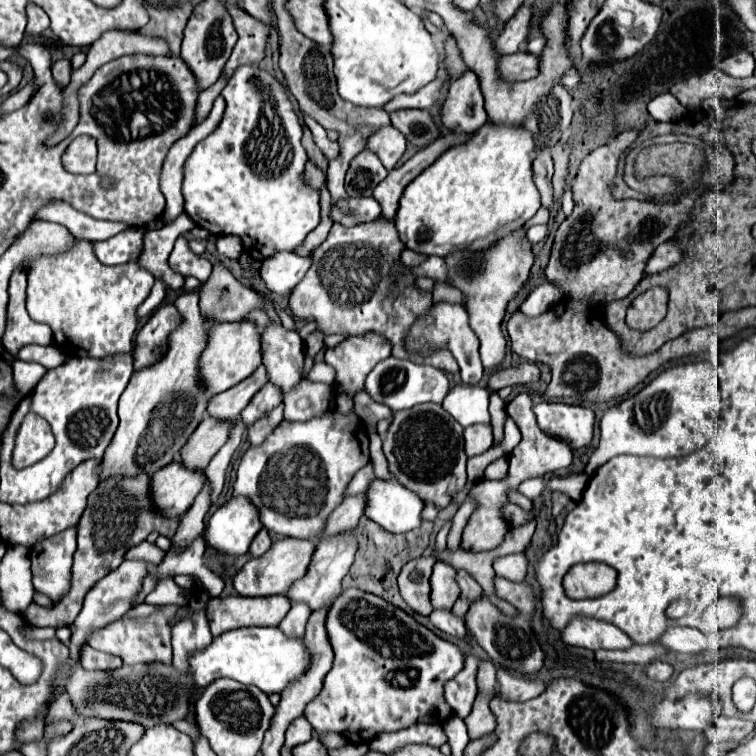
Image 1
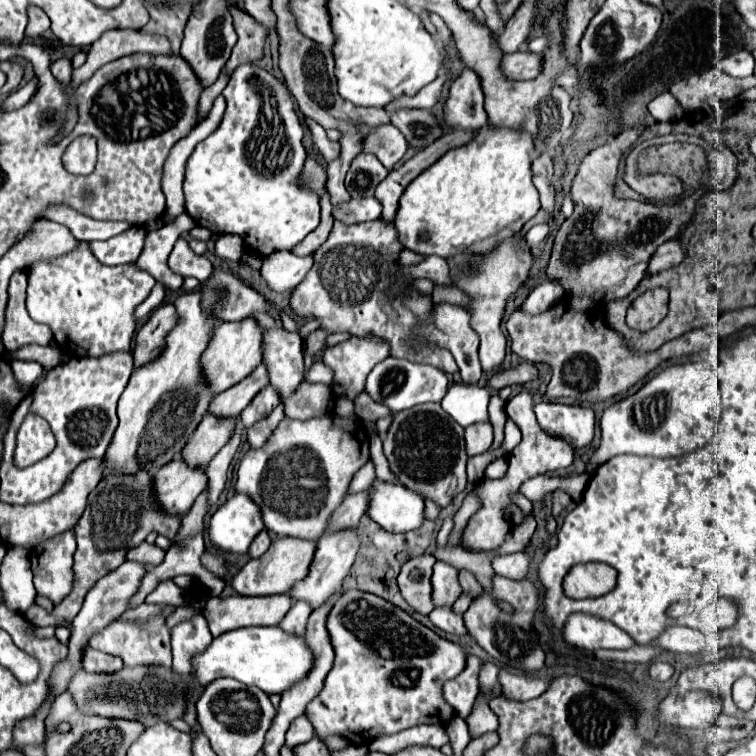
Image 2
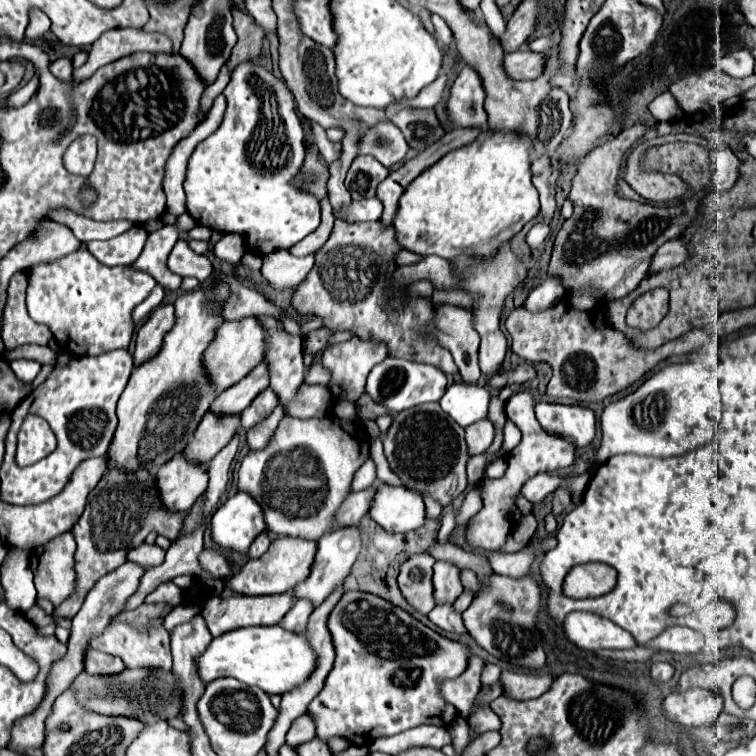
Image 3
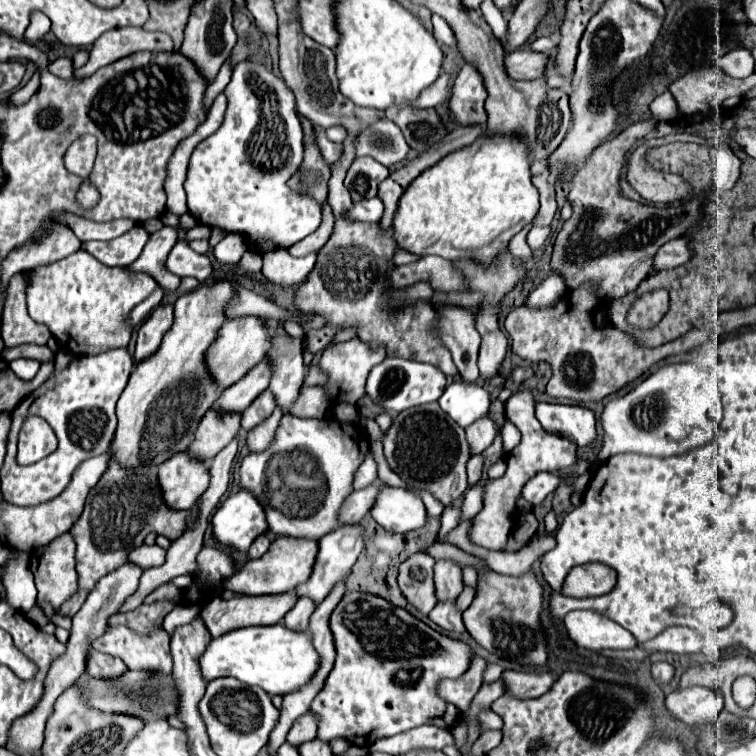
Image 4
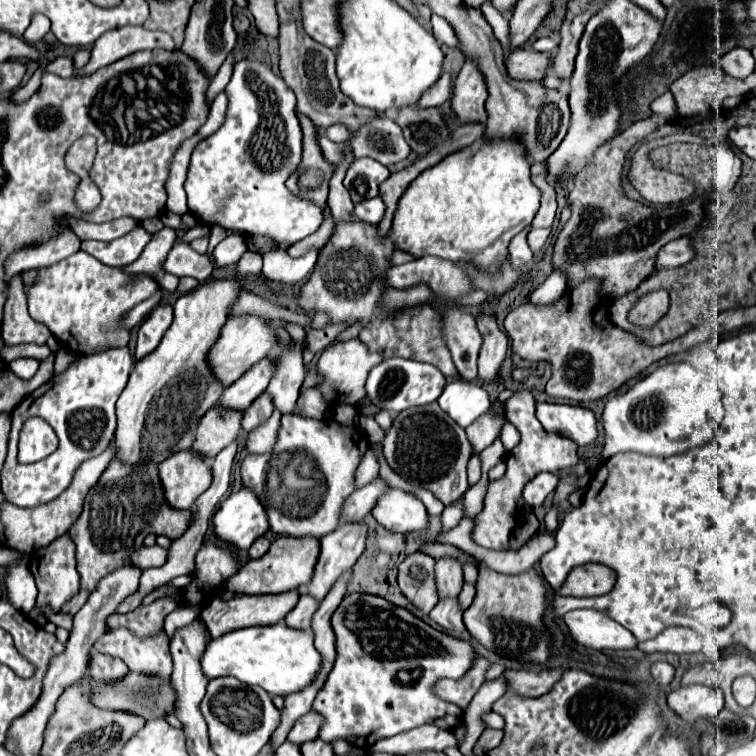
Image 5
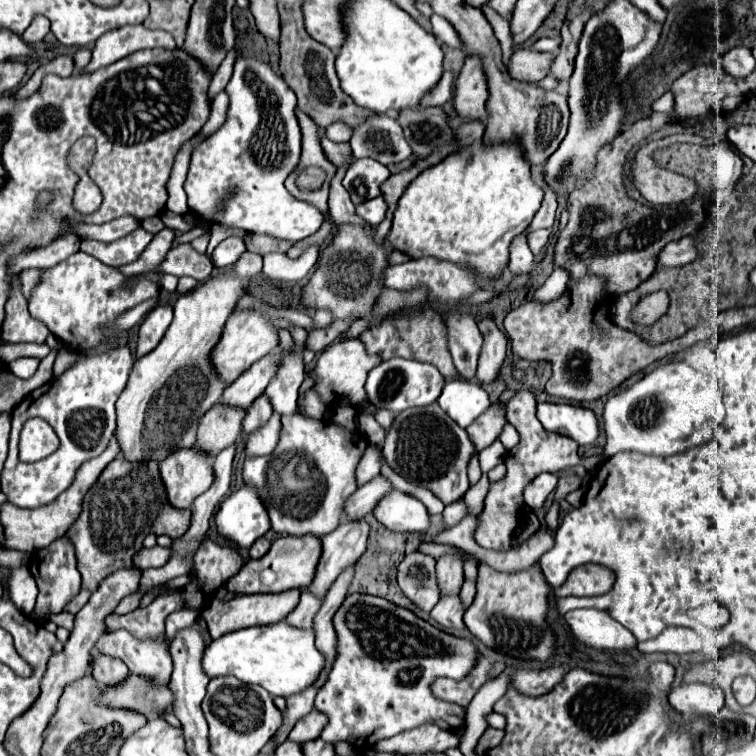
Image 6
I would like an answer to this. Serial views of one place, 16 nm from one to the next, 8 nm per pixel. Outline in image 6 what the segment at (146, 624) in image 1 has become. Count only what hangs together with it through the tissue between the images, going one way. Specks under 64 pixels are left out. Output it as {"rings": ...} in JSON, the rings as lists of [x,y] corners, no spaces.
{"rings":[[[120,628],[102,634],[96,642],[96,650],[120,658],[130,672],[154,678],[160,686],[170,680],[172,658],[168,648],[164,648],[164,636],[160,636],[160,640],[140,640],[128,630]]]}

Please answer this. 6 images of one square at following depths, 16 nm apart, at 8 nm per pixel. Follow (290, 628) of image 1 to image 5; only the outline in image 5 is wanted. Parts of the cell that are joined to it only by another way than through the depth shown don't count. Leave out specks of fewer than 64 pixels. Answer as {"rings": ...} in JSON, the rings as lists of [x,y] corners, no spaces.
{"rings":[[[300,596],[298,604],[284,618],[286,626],[296,628],[296,630],[308,630],[310,628],[310,618],[316,612],[316,608],[318,608],[316,600],[312,600],[310,596]]]}

